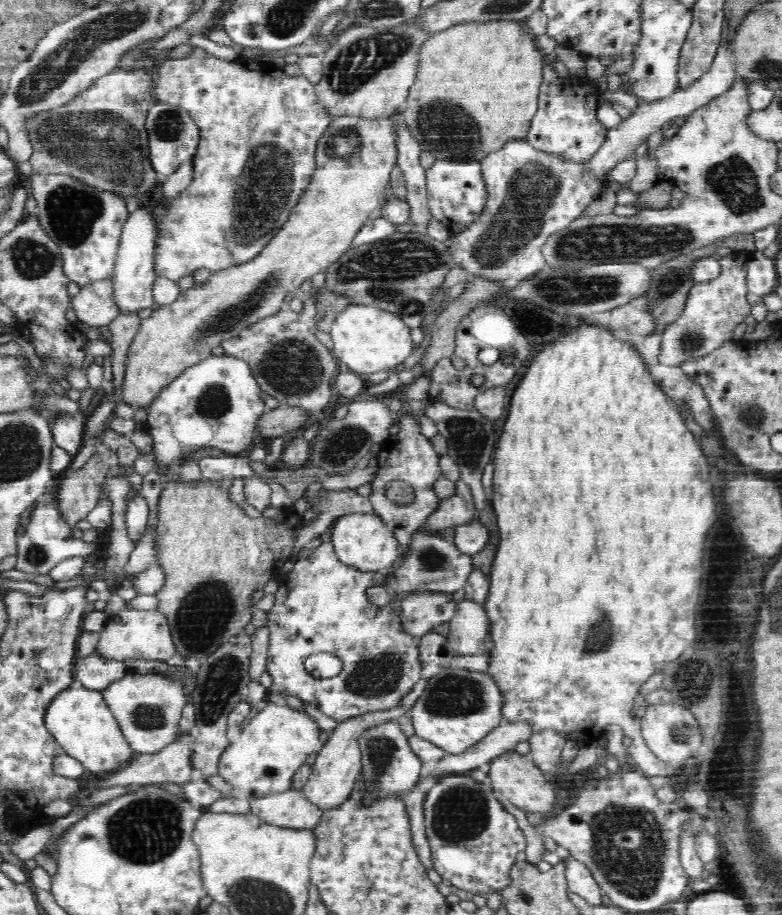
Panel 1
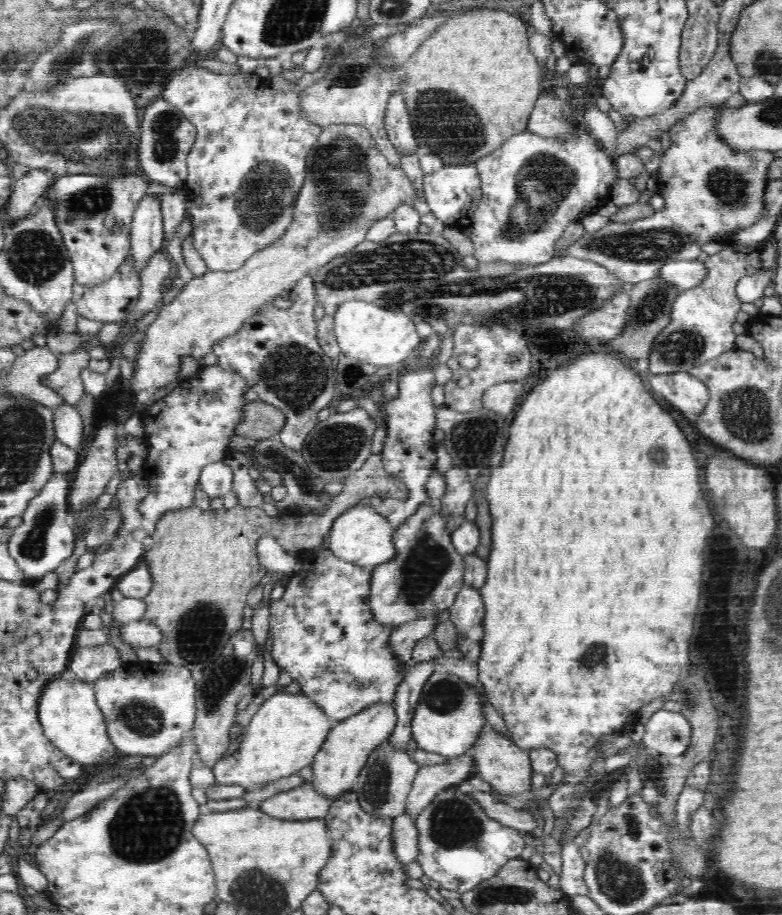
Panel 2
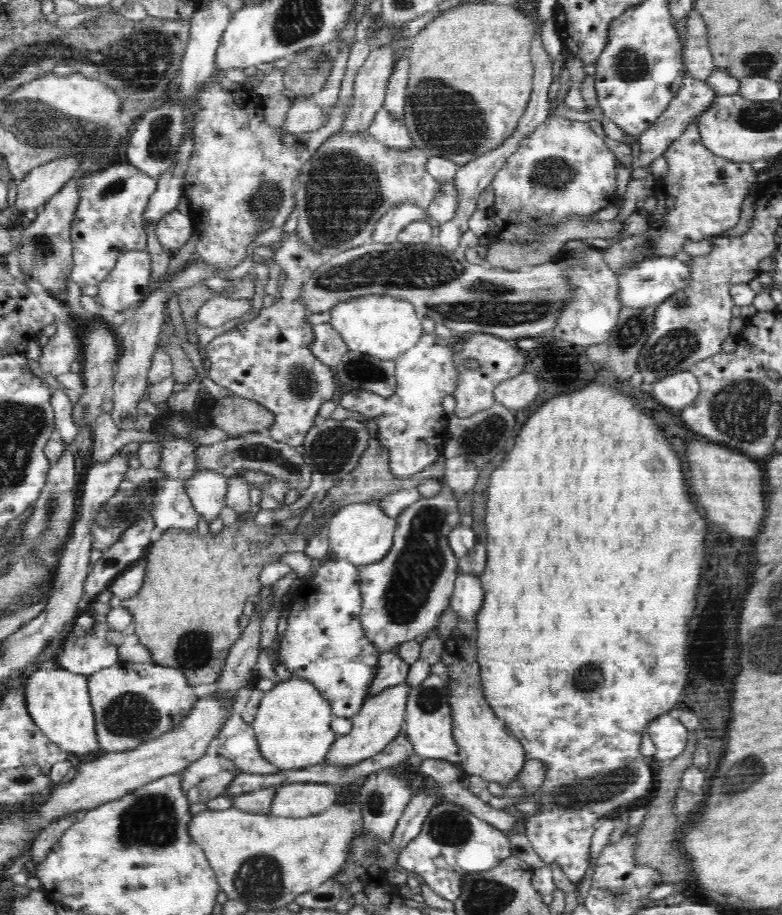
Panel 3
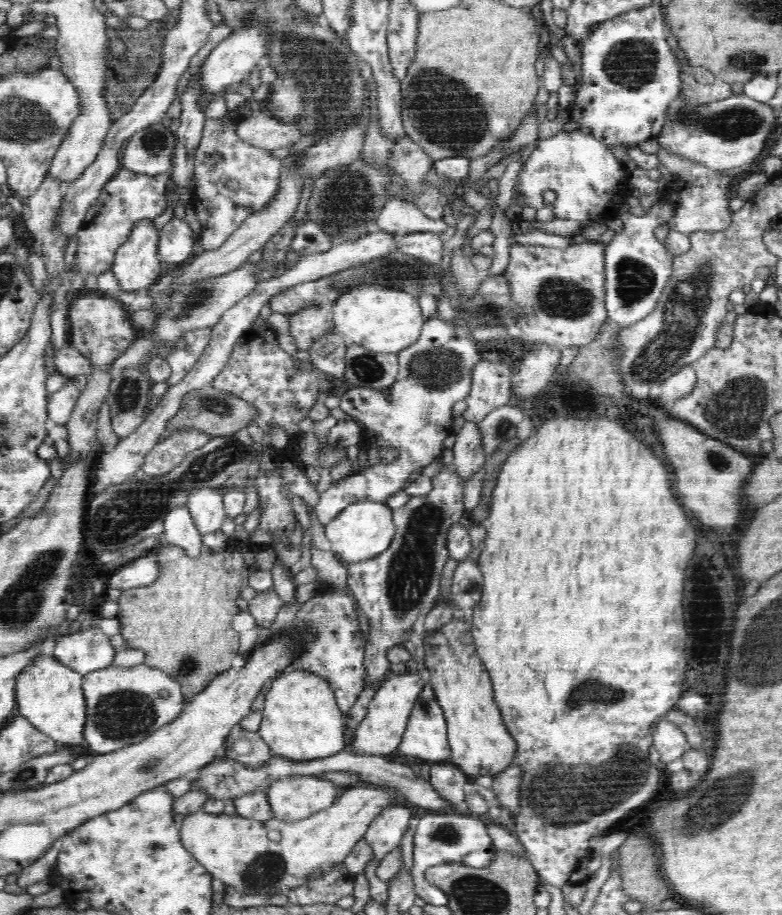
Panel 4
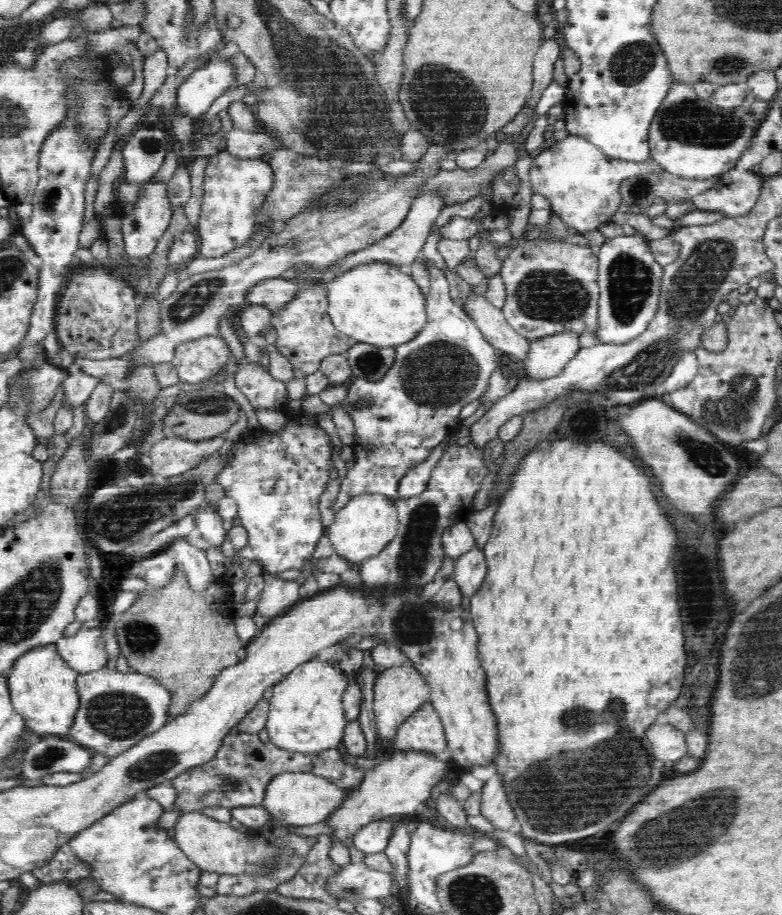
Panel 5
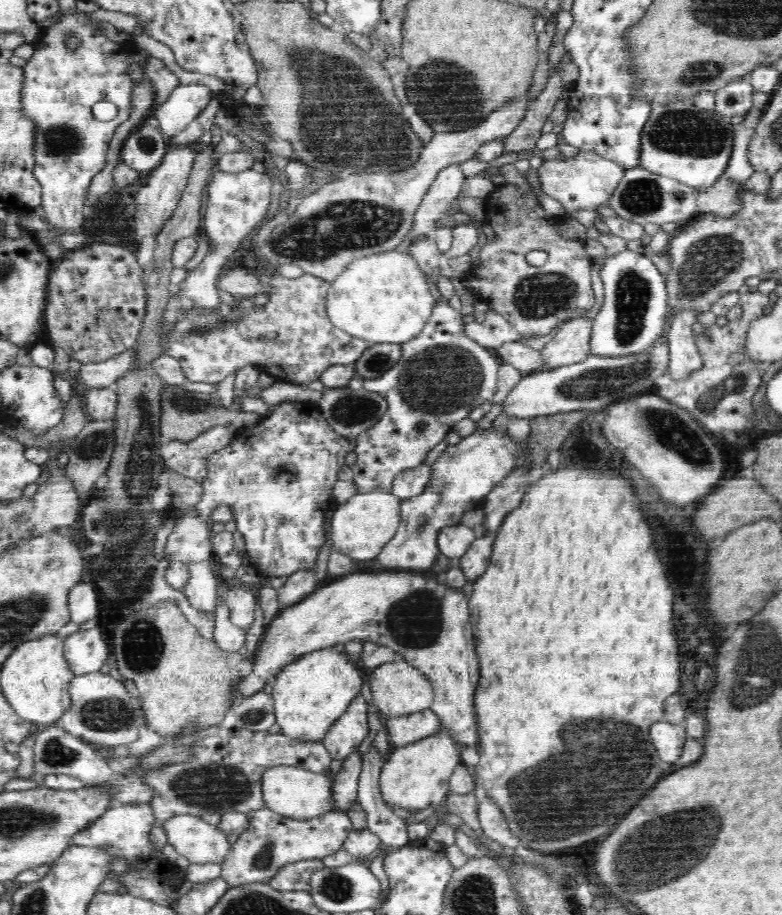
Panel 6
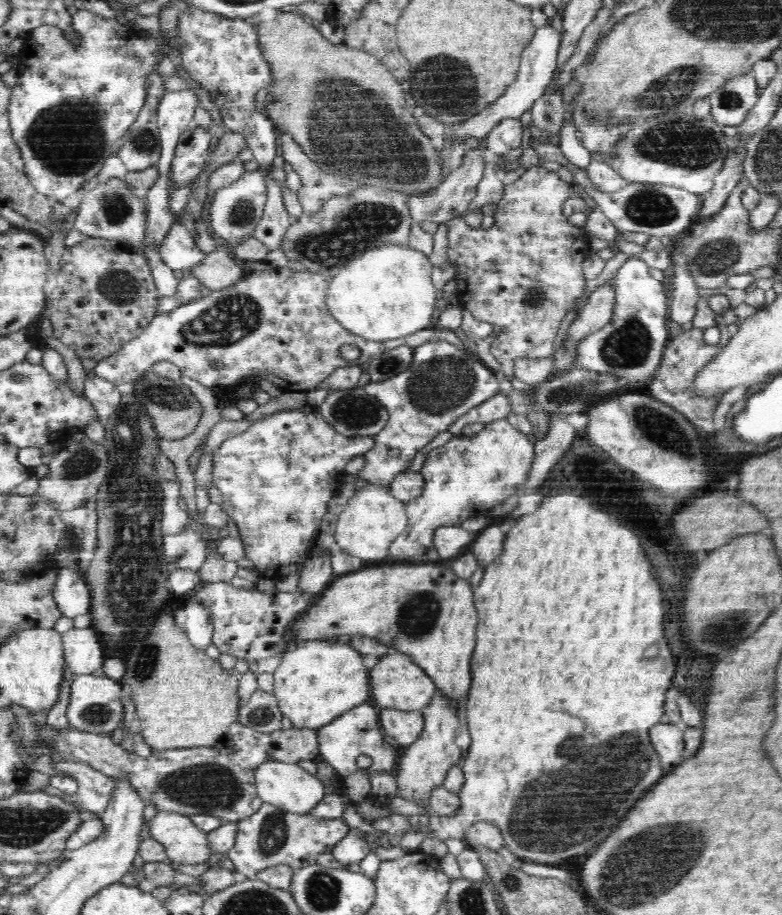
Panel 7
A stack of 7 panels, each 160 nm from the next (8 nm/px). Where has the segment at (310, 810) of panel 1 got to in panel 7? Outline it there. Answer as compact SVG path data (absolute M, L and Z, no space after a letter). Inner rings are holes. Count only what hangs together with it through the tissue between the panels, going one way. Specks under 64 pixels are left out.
M268 761L256 767L255 786L263 803L299 815L314 809L314 806L317 806L326 796L324 784L316 776L309 774L297 764L286 762Z

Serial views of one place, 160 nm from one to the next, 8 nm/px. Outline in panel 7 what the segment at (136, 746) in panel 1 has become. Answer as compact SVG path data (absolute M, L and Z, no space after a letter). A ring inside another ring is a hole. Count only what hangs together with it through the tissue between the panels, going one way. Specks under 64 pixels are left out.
M75 675L71 682L70 700L66 716L70 727L84 733L108 734L120 728L124 718L124 704L120 700L120 688L126 688L121 682L110 680L108 676Z

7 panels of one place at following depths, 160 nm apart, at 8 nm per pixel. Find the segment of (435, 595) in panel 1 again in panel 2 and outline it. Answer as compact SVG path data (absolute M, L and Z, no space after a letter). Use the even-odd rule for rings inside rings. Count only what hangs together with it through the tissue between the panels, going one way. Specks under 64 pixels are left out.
M424 614L422 618L414 620L414 622L406 622L406 624L400 624L400 626L393 628L389 643L392 646L393 653L397 655L397 658L401 659L403 664L411 665L416 641L434 631L438 625L438 617L438 615Z

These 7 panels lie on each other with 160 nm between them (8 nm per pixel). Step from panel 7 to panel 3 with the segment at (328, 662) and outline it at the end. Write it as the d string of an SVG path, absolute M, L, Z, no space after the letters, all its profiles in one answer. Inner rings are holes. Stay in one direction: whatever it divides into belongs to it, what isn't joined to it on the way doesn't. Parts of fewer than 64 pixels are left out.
M298 677L280 681L264 693L251 722L260 753L281 770L300 770L324 762L338 734L330 728L334 716L330 703L314 685Z

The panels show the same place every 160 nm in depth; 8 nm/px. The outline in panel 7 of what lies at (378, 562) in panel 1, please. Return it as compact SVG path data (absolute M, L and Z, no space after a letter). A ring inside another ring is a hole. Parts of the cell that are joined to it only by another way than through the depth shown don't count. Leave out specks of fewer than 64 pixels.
M387 486L361 487L347 502L335 528L336 548L362 560L382 560L388 554L390 544L406 528L406 502L398 500Z

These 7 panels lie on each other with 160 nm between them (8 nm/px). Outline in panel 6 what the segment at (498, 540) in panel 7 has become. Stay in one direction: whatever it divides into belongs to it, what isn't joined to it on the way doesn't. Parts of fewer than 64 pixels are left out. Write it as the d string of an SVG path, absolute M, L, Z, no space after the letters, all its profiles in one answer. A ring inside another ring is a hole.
M486 533L483 537L474 539L470 548L457 560L466 579L473 583L488 569L494 538L495 535Z

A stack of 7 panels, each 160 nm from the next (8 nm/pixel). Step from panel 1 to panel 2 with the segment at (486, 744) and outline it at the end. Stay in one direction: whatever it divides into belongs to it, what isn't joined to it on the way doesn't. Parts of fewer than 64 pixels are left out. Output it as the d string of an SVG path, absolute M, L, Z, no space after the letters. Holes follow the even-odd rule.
M470 752L461 755L454 764L420 767L416 774L413 788L406 802L405 814L418 817L422 810L428 807L438 794L451 785L459 785L468 779L474 765Z

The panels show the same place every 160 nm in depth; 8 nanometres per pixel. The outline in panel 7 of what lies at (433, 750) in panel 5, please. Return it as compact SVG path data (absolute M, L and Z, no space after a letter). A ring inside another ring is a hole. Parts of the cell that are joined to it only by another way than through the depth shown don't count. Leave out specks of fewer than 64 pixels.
M382 709L379 713L379 723L382 730L398 744L407 747L416 742L425 725L421 710L410 712L396 709Z

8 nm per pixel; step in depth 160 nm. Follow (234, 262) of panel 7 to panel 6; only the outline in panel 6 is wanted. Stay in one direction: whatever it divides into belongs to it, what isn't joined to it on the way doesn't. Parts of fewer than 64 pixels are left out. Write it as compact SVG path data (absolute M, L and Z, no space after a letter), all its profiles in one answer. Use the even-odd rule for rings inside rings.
M228 265L217 281L217 288L234 297L253 298L256 294L272 296L274 289L267 282L261 282L258 273L248 272L241 267Z

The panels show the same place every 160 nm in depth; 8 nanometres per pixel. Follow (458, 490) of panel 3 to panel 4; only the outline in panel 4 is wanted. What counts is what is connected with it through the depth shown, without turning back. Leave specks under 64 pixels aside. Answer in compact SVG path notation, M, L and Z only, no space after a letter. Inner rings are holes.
M465 422L456 435L455 444L452 447L454 459L451 468L454 468L458 477L466 481L478 469L485 466L488 456L484 451L482 433L480 433L478 423Z

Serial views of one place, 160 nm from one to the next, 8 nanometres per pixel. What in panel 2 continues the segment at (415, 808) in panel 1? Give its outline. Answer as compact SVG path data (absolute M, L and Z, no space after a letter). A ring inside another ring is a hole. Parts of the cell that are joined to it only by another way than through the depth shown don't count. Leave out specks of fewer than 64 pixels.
M403 813L397 816L392 824L392 843L394 856L402 864L414 862L419 853L418 830L416 817Z

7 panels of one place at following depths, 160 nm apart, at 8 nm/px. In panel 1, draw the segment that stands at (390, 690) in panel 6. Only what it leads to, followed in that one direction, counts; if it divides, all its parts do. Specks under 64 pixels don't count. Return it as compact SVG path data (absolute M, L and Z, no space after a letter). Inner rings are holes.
M402 704L380 712L366 713L342 721L329 735L323 739L323 745L317 753L316 762L311 766L311 774L306 785L301 789L303 797L312 802L317 808L330 810L342 806L350 798L352 790L363 771L362 753L358 746L358 736L368 727L378 726L378 722L397 720L406 714L407 708Z

